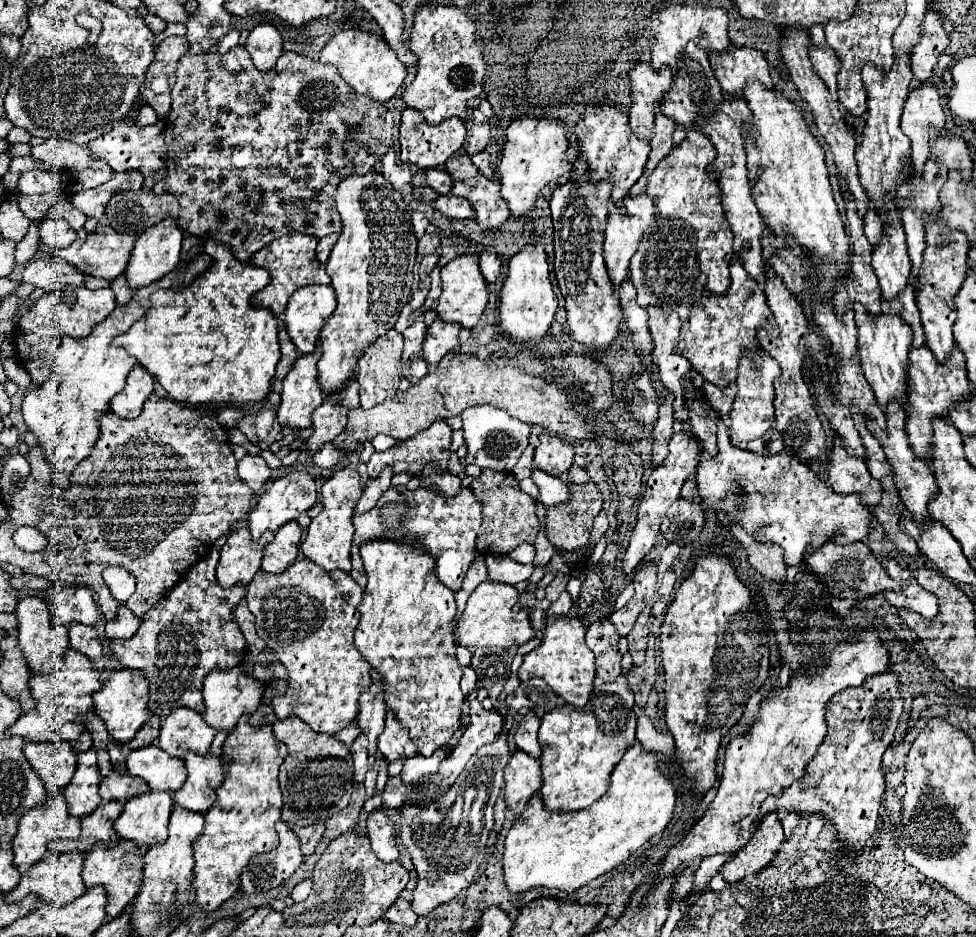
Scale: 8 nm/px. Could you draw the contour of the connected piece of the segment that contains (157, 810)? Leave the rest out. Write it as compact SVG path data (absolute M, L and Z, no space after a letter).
M148 792L130 798L116 820L116 834L122 840L132 840L138 848L166 842L172 806L174 802L168 792Z

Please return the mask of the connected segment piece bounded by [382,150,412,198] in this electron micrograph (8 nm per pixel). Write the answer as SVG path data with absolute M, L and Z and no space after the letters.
M390 150L386 154L382 174L390 180L392 188L396 188L402 194L402 198L410 198L410 194L412 194L412 184L410 184L412 174L410 174L410 168L398 160L394 150Z

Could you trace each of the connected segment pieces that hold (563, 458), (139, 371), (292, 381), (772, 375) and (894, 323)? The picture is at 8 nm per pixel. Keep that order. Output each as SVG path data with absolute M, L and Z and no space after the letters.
M540 434L540 446L534 452L534 468L546 474L560 476L570 470L574 462L574 448L552 434Z
M136 364L128 374L124 390L114 396L112 412L118 414L120 418L138 418L152 390L154 390L154 378L148 374L148 370Z
M320 346L312 354L302 354L292 372L284 378L282 404L278 408L280 426L288 428L310 428L312 426L312 410L320 406L322 392L316 380L316 364L320 360Z
M758 352L754 358L746 358L746 354L742 354L740 366L738 366L738 394L734 398L732 410L730 410L730 440L732 444L740 444L740 442L750 442L756 440L760 436L766 434L766 430L772 426L774 422L774 380L780 376L780 366L778 362L768 356L766 352Z
M854 304L856 312L856 326L858 326L858 356L862 360L862 370L872 386L876 400L882 408L888 402L906 402L906 382L908 382L908 352L912 348L912 328L894 314L880 314L872 316L866 312L862 304Z

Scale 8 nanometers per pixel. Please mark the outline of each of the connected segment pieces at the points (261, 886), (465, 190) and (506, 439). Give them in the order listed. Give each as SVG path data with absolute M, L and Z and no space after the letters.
M282 820L276 824L276 830L280 838L278 848L254 856L244 868L242 886L240 886L244 894L260 894L280 886L304 862L296 834L292 834Z
M482 174L454 182L452 194L464 196L476 208L476 220L482 228L500 228L508 220L508 204L500 198L500 182L488 180Z
M474 406L464 410L462 414L464 422L464 438L466 438L466 448L468 452L476 458L476 464L480 468L490 468L490 470L500 470L500 472L510 472L524 448L528 446L528 434L530 426L524 422L518 422L516 418L508 416L508 412L494 408L494 406Z

